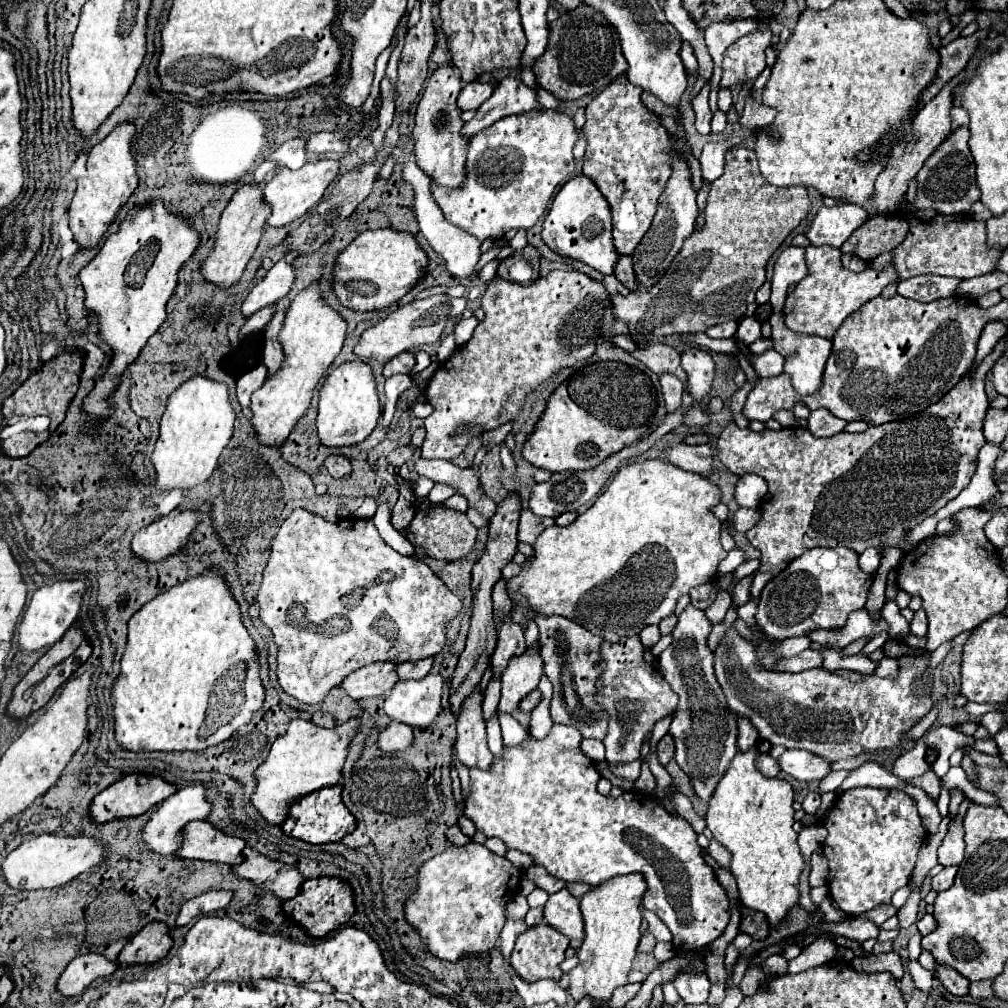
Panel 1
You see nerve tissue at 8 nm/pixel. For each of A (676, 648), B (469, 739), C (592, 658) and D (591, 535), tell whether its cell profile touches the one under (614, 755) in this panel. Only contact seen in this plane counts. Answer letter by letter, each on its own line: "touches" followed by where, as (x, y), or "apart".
A: touches (669, 686)
B: apart
C: touches (597, 687)
D: touches (621, 639)

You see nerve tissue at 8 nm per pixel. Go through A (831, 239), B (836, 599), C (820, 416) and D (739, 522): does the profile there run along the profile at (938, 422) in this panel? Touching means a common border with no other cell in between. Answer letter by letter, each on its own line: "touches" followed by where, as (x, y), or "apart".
A: apart
B: touches (801, 555)
C: touches (822, 437)
D: touches (757, 521)

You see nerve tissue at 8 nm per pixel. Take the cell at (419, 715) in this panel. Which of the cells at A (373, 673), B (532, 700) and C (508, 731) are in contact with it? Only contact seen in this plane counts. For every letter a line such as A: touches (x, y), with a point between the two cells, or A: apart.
A: touches (391, 687)
B: apart
C: apart

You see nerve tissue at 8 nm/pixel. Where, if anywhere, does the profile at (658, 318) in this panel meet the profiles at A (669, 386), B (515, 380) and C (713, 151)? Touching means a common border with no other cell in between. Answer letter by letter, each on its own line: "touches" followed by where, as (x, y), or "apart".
A: apart
B: touches (611, 305)
C: touches (724, 162)

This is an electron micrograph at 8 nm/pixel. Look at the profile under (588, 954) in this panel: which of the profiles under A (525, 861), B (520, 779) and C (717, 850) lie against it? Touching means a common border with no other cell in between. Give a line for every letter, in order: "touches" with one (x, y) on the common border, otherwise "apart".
A: apart
B: touches (628, 874)
C: apart

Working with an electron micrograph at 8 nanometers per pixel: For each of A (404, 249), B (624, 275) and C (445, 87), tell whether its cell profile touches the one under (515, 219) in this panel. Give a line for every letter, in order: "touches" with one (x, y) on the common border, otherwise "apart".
A: apart
B: apart
C: touches (464, 171)

